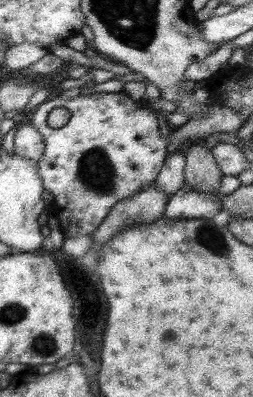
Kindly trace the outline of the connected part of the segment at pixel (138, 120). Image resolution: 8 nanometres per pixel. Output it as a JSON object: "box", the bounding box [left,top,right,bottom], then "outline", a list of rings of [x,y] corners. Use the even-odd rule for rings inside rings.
{"box":[30,90,168,236],"outline":[[[90,90],[71,99],[45,100],[30,118],[46,145],[37,161],[38,172],[44,189],[53,195],[52,210],[65,236],[92,235],[118,201],[154,183],[167,159],[168,142],[159,131],[160,115],[145,101],[134,101],[123,91]],[[55,107],[70,111],[69,129],[47,127],[47,113]],[[59,133],[63,135],[65,145],[59,143]]]}

